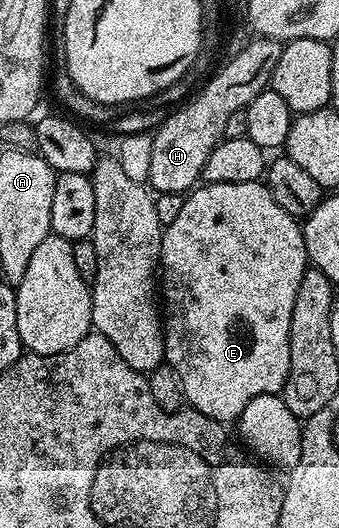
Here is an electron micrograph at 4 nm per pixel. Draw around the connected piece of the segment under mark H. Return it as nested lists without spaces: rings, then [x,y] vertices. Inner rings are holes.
[[[273,37],[253,39],[239,55],[226,62],[228,65],[220,73],[215,73],[208,79],[203,90],[200,88],[194,96],[166,114],[151,138],[153,159],[146,184],[156,194],[186,194],[196,188],[209,155],[224,140],[223,132],[229,115],[246,110],[252,99],[262,89],[270,86],[271,76],[277,67],[277,59],[281,59],[282,50],[283,45]]]

